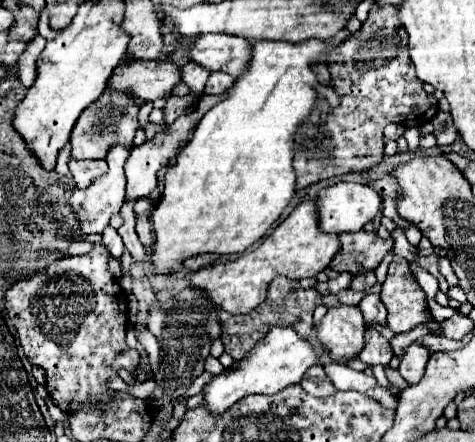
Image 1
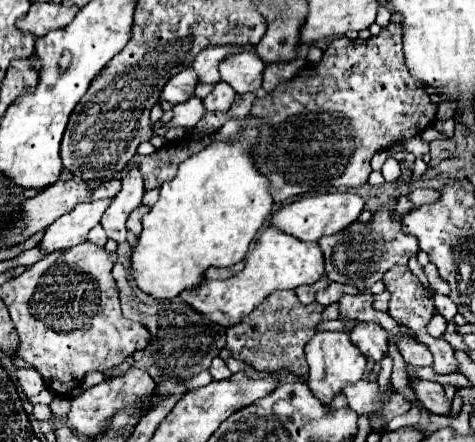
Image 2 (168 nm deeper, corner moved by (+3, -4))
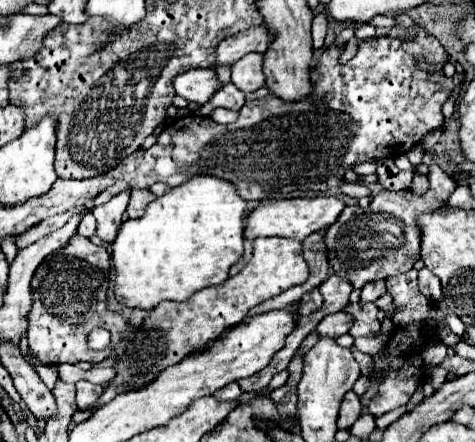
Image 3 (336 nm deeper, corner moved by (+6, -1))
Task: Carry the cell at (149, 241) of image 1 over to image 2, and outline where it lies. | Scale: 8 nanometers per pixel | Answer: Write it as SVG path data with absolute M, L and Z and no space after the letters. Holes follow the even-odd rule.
M141 204L141 206L137 206L137 208L131 212L131 216L129 216L129 220L127 220L127 228L129 228L129 232L133 232L135 236L141 234L141 216L143 216L147 210L149 210L149 206Z

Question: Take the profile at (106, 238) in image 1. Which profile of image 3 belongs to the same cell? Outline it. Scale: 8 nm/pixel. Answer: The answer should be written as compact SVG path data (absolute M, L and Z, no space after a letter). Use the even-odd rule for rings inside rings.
M86 215L78 227L78 233L84 237L92 237L96 233L96 219L92 215Z

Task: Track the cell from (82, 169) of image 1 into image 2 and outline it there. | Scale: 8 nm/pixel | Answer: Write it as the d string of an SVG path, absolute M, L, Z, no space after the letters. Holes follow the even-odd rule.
M109 180L103 186L99 186L99 188L93 190L93 200L99 200L99 198L115 198L119 190L121 190L121 182L119 180Z

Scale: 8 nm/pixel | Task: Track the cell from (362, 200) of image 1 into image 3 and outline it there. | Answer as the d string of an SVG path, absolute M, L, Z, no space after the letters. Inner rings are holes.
M302 197L302 199L280 199L280 201L266 201L260 203L246 221L246 239L256 239L256 237L288 237L288 239L298 239L304 241L310 233L322 231L330 227L342 213L344 201L340 197Z

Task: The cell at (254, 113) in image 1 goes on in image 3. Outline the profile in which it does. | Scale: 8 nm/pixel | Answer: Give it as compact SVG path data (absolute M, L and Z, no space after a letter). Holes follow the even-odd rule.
M190 165L184 175L188 175L188 179L178 187L168 189L162 197L156 197L140 219L128 219L112 243L112 261L116 269L114 291L118 301L128 307L154 309L164 299L186 301L194 291L226 281L228 269L242 257L244 225L250 213L250 203L238 197L238 189L234 189L230 181L192 173Z

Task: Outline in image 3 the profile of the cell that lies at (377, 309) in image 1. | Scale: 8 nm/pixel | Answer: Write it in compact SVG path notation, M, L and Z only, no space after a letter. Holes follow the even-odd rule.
M378 279L378 281L370 281L370 283L364 285L362 295L360 295L360 301L362 301L362 303L366 303L366 301L376 301L376 299L382 297L384 293L386 293L386 285L384 285L382 279Z

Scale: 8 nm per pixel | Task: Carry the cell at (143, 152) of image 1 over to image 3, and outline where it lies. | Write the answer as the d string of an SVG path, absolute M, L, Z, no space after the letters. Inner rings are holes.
M130 189L114 195L108 203L94 207L92 213L94 213L96 221L98 221L96 233L98 233L98 237L102 241L112 243L114 237L118 235L118 229L122 225L122 217L124 217L124 211L126 211L128 201L130 201Z

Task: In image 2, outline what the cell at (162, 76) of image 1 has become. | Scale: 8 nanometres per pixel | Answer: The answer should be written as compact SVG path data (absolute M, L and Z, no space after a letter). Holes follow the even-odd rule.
M185 68L167 82L167 86L161 92L161 100L167 100L171 104L185 102L185 100L195 96L195 86L197 84L199 84L197 72L193 72L193 68Z

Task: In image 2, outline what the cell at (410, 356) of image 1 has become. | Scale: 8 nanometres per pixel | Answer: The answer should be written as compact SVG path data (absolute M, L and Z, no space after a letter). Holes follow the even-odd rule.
M411 380L411 384L413 384L413 392L419 396L421 404L431 414L441 414L441 416L451 414L451 404L447 402L441 384L429 382L429 380Z

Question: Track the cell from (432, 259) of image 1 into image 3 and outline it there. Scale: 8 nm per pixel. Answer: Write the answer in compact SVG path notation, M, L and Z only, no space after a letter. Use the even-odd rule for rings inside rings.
M420 269L418 271L418 285L420 291L430 299L430 301L438 301L442 297L442 289L440 289L440 281L434 273L430 273L430 269Z

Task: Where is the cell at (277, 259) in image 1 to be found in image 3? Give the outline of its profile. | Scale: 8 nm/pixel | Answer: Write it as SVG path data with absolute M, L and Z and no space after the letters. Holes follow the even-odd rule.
M258 237L254 239L254 253L252 253L252 259L248 261L248 265L234 277L226 279L224 283L220 285L212 285L212 287L206 287L206 289L200 289L196 291L190 299L186 301L162 301L150 317L144 319L142 323L142 329L138 329L130 341L126 341L124 345L124 351L122 355L114 355L116 357L116 369L118 369L118 375L114 377L112 383L126 383L128 389L134 389L134 387L140 387L152 379L158 377L158 373L162 373L166 367L174 365L174 363L180 363L186 355L190 355L192 351L196 349L202 349L208 341L212 341L214 337L218 337L226 327L232 327L232 325L238 325L244 317L246 317L246 311L270 297L276 297L280 295L282 291L294 287L294 285L300 285L308 279L308 263L306 259L302 257L302 243L300 241L294 241L294 239L284 239L284 237Z

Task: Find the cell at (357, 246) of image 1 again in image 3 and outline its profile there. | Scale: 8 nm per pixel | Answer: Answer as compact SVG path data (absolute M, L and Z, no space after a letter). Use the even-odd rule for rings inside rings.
M436 165L436 173L430 173L430 189L426 195L418 197L412 191L380 191L378 195L374 195L372 203L362 209L362 207L346 207L342 211L342 215L338 217L338 221L326 229L326 249L328 249L328 261L334 269L336 275L346 277L352 287L362 289L366 283L374 281L374 279L388 279L394 275L400 275L404 271L408 271L418 259L420 259L420 231L416 227L416 217L420 213L428 213L428 211L436 211L440 209L446 199L450 197L450 193L456 189L456 181L452 181L450 175L446 175L438 165Z

